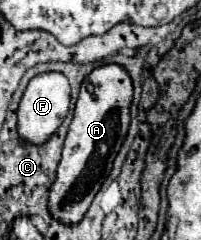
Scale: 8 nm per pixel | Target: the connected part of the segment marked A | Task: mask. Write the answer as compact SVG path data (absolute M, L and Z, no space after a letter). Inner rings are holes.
M105 64L95 68L87 76L85 84L81 86L79 98L75 102L75 116L63 144L63 158L57 170L57 180L49 194L49 212L53 218L63 222L79 222L83 218L91 206L91 200L111 172L113 160L127 136L131 120L133 82L121 64ZM87 82L95 86L93 92L85 90Z

